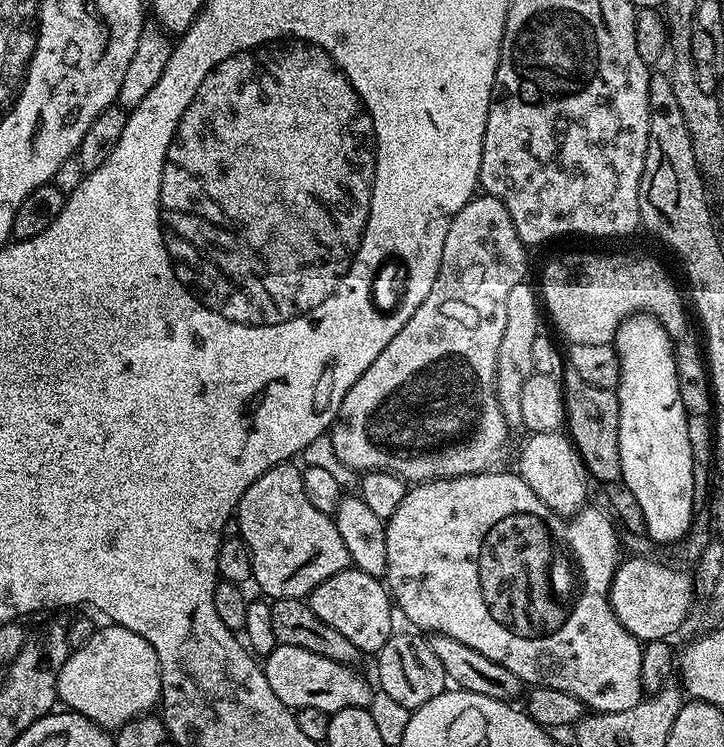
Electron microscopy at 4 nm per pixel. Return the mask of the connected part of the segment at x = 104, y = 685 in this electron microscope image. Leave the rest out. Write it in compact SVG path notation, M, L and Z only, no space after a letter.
M120 624L105 625L105 628L97 627L85 644L69 651L66 662L59 668L56 698L67 711L82 714L105 730L115 730L138 716L151 713L155 709L152 707L160 704L162 678L158 654L154 654L154 646L142 634L134 634L134 630L126 630Z

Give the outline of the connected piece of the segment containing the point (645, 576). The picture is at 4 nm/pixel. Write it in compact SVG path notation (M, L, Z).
M632 556L621 559L616 565L616 573L612 576L612 584L608 587L608 600L612 603L614 614L630 634L634 634L641 642L649 640L669 639L671 632L676 632L684 624L688 611L692 608L693 577L687 576L680 568L671 568L668 564L659 564L656 560L647 560L644 556Z

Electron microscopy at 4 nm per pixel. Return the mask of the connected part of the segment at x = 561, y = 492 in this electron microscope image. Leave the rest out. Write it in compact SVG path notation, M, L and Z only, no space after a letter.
M563 431L558 432L534 432L527 437L529 440L520 448L520 468L518 475L524 479L526 486L538 494L538 498L550 510L554 510L559 516L571 518L589 503L588 484L589 477L584 471L584 463L571 436Z

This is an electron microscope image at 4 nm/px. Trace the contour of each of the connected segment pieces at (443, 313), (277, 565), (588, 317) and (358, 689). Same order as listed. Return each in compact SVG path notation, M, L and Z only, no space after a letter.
M477 194L458 210L458 214L450 222L450 230L446 234L446 242L442 246L442 266L438 270L438 278L434 278L434 286L430 286L430 294L426 294L426 302L410 314L410 322L390 338L390 346L370 362L366 374L350 386L350 394L342 398L342 406L333 422L330 435L334 442L334 454L346 462L356 473L392 472L401 476L405 482L423 482L426 480L449 480L455 476L473 476L479 472L496 470L504 460L504 447L508 444L510 429L504 411L500 408L500 399L496 393L496 367L502 346L502 334L506 330L506 298L510 290L518 286L524 279L524 267L528 264L529 249L518 238L518 230L514 230L514 222L510 222L510 214L506 214L506 206L498 202L498 198L487 194Z
M289 462L266 470L266 474L262 474L246 494L242 494L240 505L236 507L239 537L246 542L252 555L252 580L265 592L263 595L272 600L304 600L314 589L322 586L326 578L334 578L334 574L350 564L346 542L342 542L342 534L338 534L335 519L322 514L322 510L317 510L310 498L306 498L304 474L296 466Z
M568 252L545 266L540 284L538 283L538 292L542 297L547 319L548 316L552 319L553 326L565 336L568 344L611 345L623 320L628 316L644 313L652 315L659 324L663 324L668 335L673 338L683 338L690 332L688 316L684 313L685 297L680 297L667 270L648 256L599 256L596 252Z
M277 644L269 656L263 657L262 667L266 674L266 682L270 682L270 690L278 694L278 698L287 708L293 710L311 706L314 710L326 710L334 713L347 708L368 708L372 700L372 688L364 676L359 676L355 667L339 664L330 658L322 658L322 654L310 654L310 650L302 650L298 646Z

